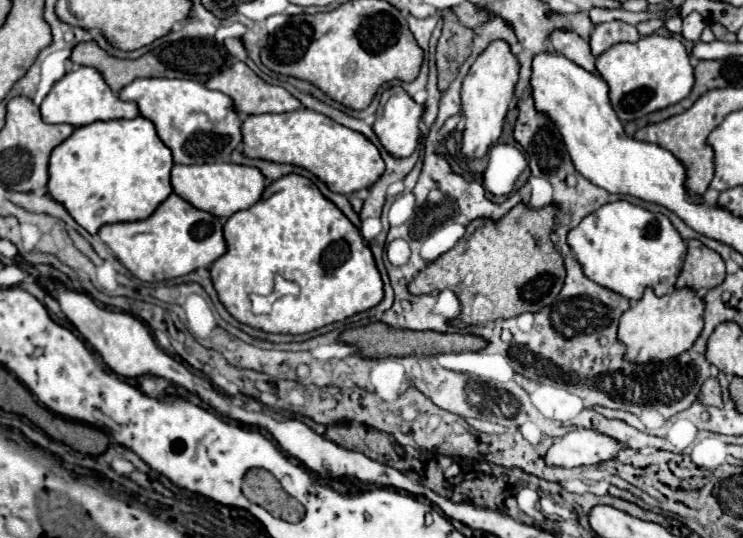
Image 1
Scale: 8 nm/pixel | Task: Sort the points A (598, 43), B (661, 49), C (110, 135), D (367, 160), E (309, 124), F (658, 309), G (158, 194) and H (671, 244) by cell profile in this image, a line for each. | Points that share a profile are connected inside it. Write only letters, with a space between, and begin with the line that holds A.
A
B
C G
D E
F
H

